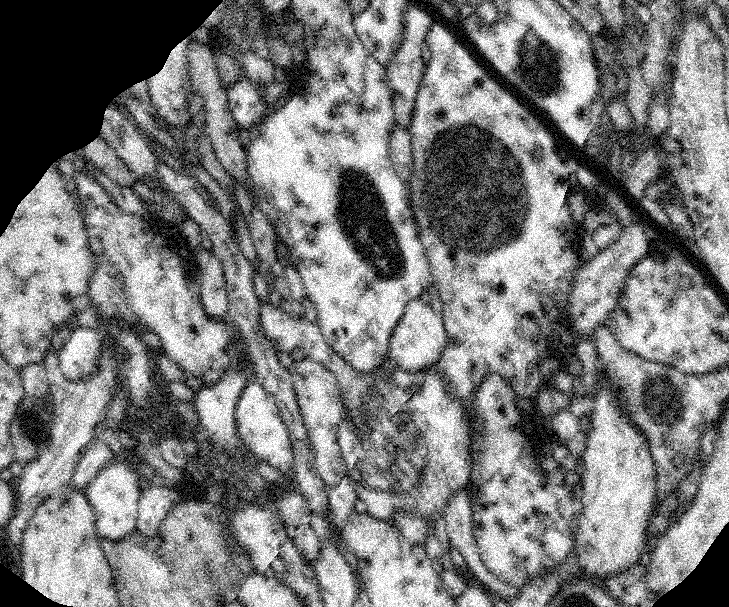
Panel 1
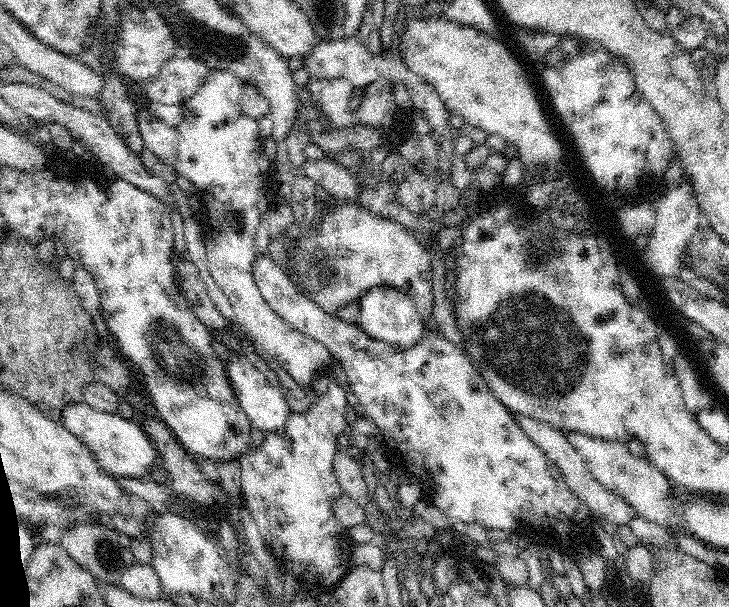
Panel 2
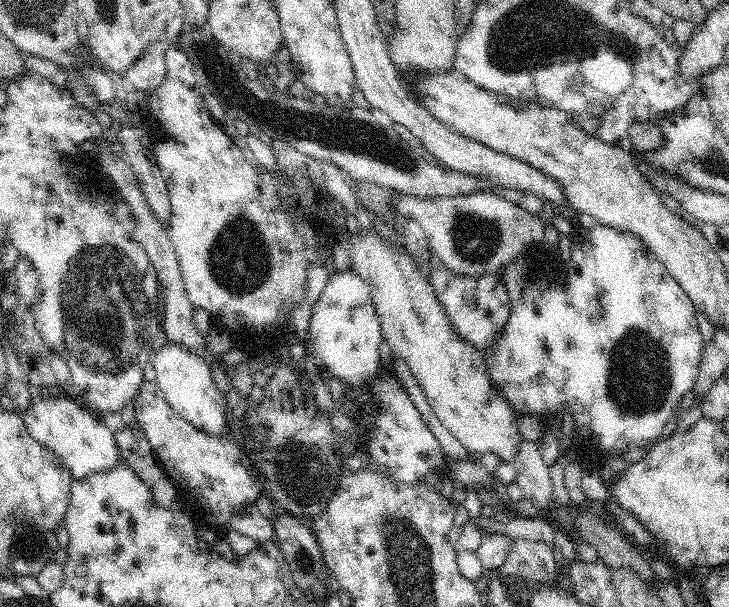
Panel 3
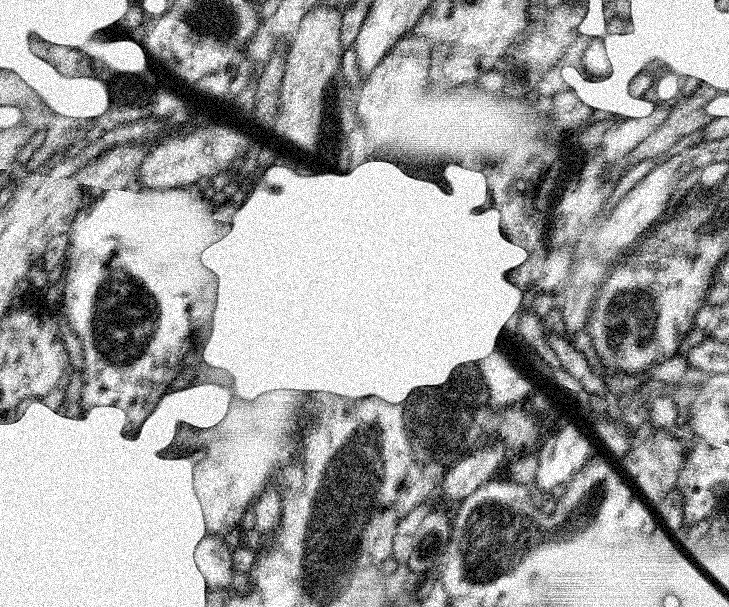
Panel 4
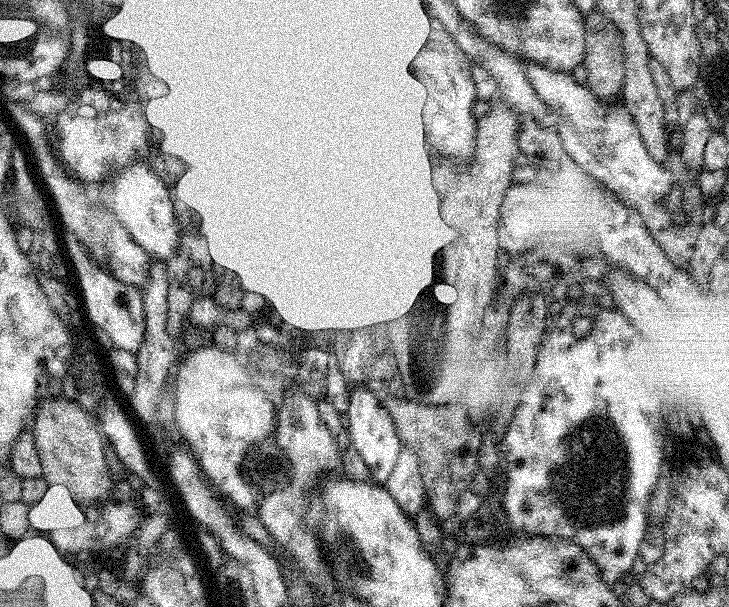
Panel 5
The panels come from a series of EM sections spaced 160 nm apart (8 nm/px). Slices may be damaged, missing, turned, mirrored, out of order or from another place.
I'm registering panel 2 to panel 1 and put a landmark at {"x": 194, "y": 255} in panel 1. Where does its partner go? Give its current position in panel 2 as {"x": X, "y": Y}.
{"x": 339, "y": 530}

